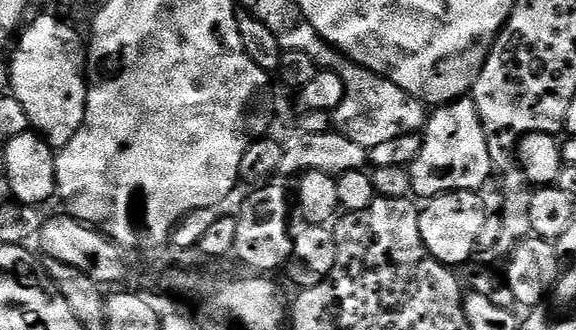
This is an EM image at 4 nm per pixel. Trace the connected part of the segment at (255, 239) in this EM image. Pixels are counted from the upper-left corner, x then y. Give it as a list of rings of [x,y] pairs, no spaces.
[[[264,183],[244,201],[240,213],[236,217],[238,223],[238,239],[234,250],[235,260],[249,265],[252,271],[268,271],[264,269],[283,270],[292,254],[293,226],[288,226],[288,216],[294,213],[294,205],[288,202],[288,193],[280,185]]]

